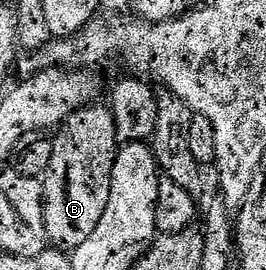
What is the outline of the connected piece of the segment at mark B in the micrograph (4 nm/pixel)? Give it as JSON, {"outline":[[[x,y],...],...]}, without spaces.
{"outline":[[[98,104],[76,109],[55,130],[50,163],[42,174],[46,235],[53,246],[68,251],[94,231],[98,219],[102,219],[102,211],[106,211],[106,199],[110,195],[110,171],[116,158],[118,138],[111,112]]]}

